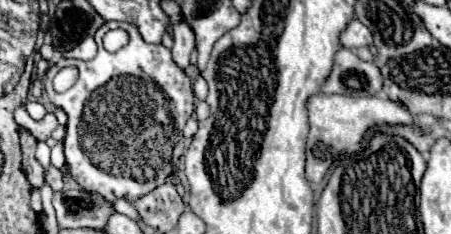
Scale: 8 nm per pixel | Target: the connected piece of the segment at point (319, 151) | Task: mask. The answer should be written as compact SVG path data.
M317 93L307 99L307 117L309 117L309 135L307 135L307 163L305 163L305 177L309 183L321 183L327 169L331 167L333 159L347 151L353 153L359 149L359 141L363 133L375 123L413 123L413 115L385 97L349 97L349 95L325 95Z

